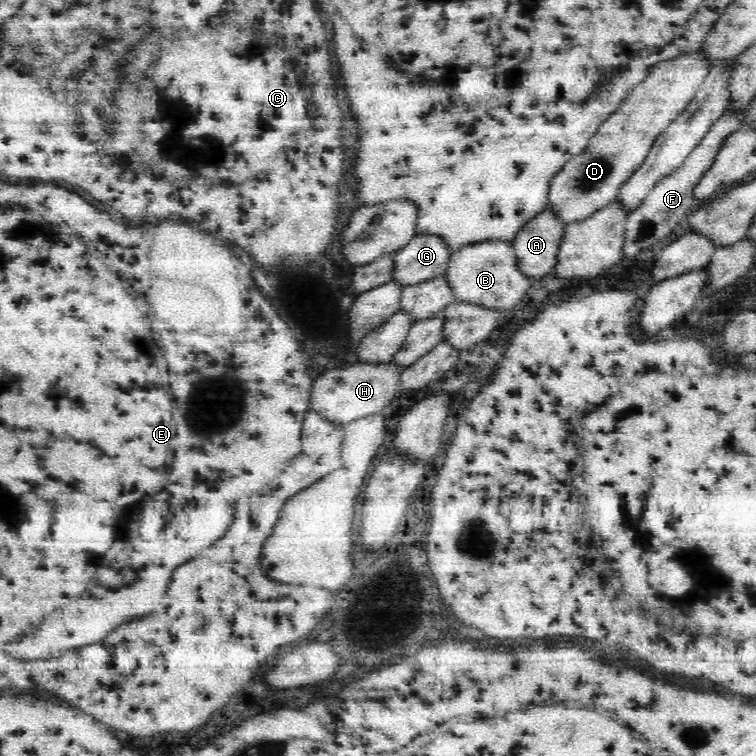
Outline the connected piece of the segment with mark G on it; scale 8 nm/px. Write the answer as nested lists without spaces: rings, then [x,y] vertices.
[[[417,233],[394,254],[393,280],[400,286],[416,286],[446,274],[451,250],[437,236]]]

